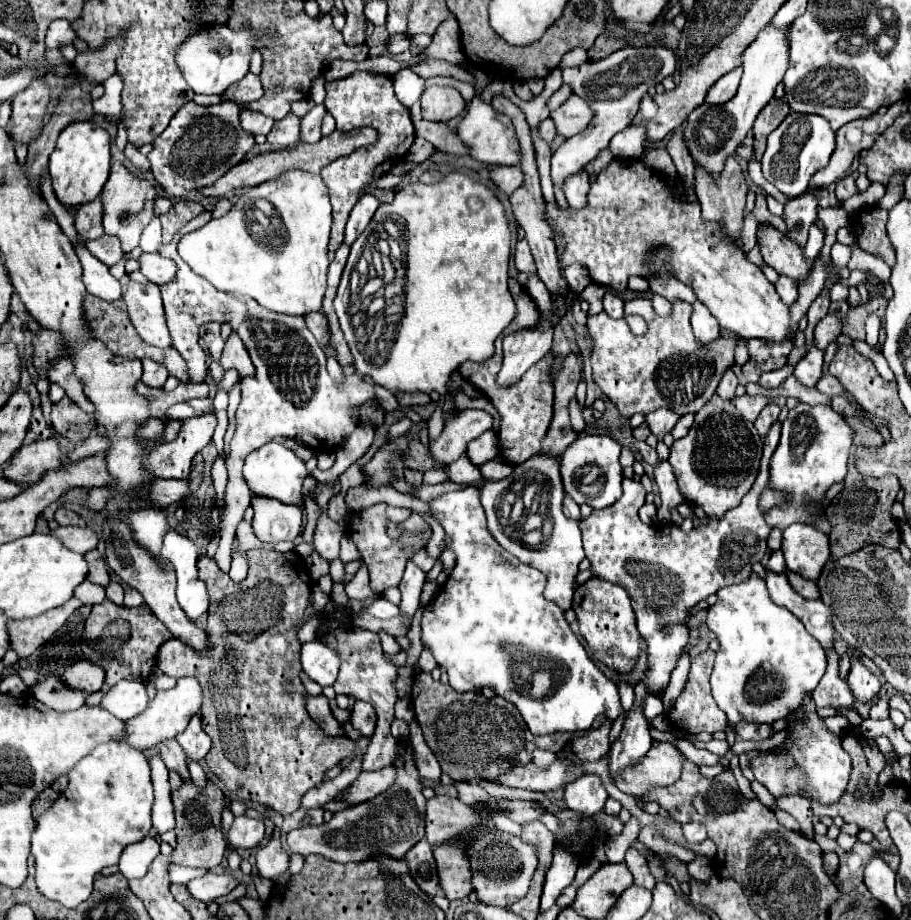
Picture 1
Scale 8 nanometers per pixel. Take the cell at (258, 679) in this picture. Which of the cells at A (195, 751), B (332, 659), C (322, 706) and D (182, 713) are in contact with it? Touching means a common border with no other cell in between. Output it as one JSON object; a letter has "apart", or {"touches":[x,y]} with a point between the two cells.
{"A":{"touches":[207,735]},"B":{"touches":[299,657]},"C":{"touches":[317,724]},"D":{"touches":[200,686]}}

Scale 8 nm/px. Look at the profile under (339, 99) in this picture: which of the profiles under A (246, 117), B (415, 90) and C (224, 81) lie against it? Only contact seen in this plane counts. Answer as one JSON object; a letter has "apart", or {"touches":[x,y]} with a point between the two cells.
{"A":"apart","B":{"touches":[395,94]},"C":"apart"}

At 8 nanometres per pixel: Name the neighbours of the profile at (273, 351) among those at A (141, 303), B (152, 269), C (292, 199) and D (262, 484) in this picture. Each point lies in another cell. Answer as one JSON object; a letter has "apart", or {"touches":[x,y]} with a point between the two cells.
{"A":{"touches":[165,315]},"B":{"touches":[175,264]},"C":{"touches":[221,290]},"D":{"touches":[243,464]}}

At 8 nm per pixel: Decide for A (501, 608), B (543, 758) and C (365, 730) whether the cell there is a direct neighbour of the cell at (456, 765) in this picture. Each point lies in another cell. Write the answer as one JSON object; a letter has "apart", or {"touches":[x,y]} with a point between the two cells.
{"A":{"touches":[519,713]},"B":{"touches":[532,754]},"C":"apart"}

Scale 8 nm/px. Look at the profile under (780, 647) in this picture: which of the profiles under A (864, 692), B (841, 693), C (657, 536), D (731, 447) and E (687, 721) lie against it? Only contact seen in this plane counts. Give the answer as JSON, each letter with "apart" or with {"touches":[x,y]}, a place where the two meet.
{"A":"apart","B":{"touches":[823,674]},"C":{"touches":[733,583]},"D":"apart","E":{"touches":[713,696]}}

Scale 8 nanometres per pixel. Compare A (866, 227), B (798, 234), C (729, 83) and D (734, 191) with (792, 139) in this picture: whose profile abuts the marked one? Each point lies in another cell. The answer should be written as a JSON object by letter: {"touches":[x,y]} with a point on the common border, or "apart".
{"A":"apart","B":{"touches":[798,195]},"C":"apart","D":"apart"}

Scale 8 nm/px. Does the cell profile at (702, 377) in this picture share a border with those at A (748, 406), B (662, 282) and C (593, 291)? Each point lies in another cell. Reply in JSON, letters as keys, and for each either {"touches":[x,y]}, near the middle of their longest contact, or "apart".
{"A":"apart","B":{"touches":[683,301]},"C":{"touches":[594,314]}}

